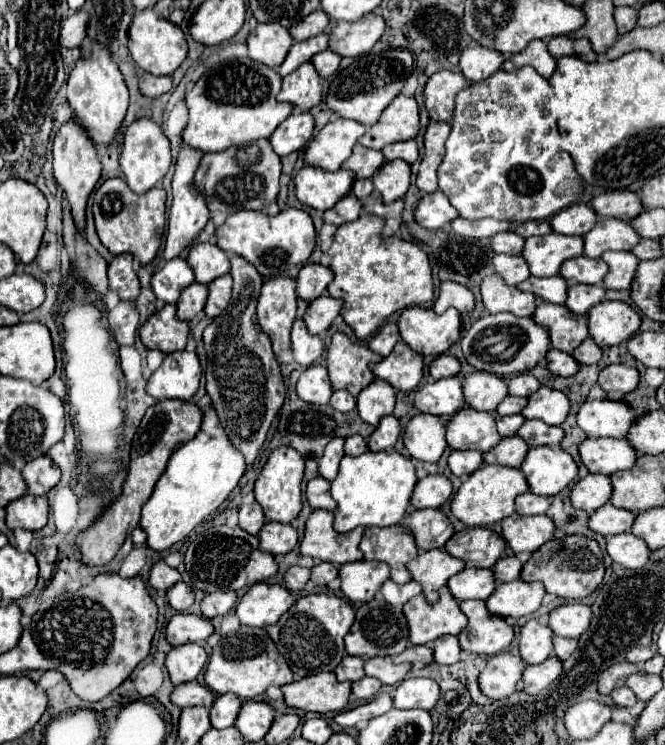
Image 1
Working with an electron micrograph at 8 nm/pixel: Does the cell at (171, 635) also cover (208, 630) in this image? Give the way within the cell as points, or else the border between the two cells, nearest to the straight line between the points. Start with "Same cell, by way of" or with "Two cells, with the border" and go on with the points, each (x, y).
Same cell, by way of (178, 631)

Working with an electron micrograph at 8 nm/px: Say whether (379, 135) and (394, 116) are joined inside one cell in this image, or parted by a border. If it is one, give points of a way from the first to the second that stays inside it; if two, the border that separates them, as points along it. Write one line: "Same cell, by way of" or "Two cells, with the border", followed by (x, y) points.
Same cell, by way of (390, 128)

